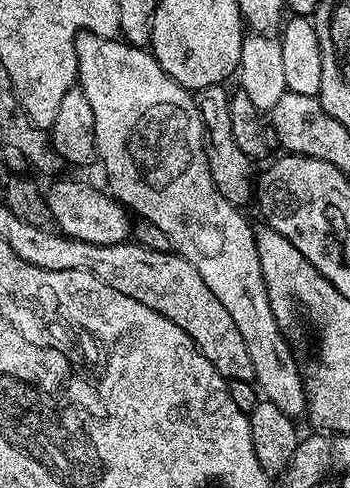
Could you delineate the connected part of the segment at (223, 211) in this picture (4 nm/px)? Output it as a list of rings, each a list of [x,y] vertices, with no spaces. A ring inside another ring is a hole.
[[[82,31],[76,36],[76,56],[78,57],[78,85],[86,93],[86,101],[90,101],[90,110],[94,113],[96,153],[99,166],[104,166],[104,175],[108,178],[109,188],[107,187],[107,190],[119,199],[129,212],[158,225],[158,229],[162,229],[162,233],[166,233],[166,237],[170,237],[173,248],[178,254],[186,261],[190,261],[190,265],[194,265],[194,269],[198,269],[198,277],[202,277],[202,281],[206,281],[210,293],[214,293],[214,297],[218,297],[218,301],[225,307],[226,313],[230,313],[230,317],[234,317],[234,325],[238,325],[238,333],[242,333],[242,341],[246,341],[246,353],[250,353],[250,365],[254,365],[254,373],[256,374],[254,383],[259,394],[267,402],[278,405],[278,409],[282,409],[282,413],[288,415],[293,421],[299,420],[299,415],[301,418],[308,410],[306,383],[303,376],[300,377],[300,369],[296,365],[296,357],[292,353],[291,347],[284,340],[285,332],[282,330],[280,322],[274,317],[274,309],[270,309],[270,299],[266,293],[266,283],[262,277],[262,265],[258,261],[256,231],[240,216],[243,214],[233,207],[230,201],[226,201],[226,197],[216,188],[210,177],[210,169],[204,152],[204,122],[200,120],[193,92],[189,91],[187,87],[178,85],[178,81],[169,77],[162,69],[162,65],[158,65],[158,61],[152,56],[151,50],[143,47],[131,47],[129,43],[125,43],[119,38],[103,39],[100,35]]]

